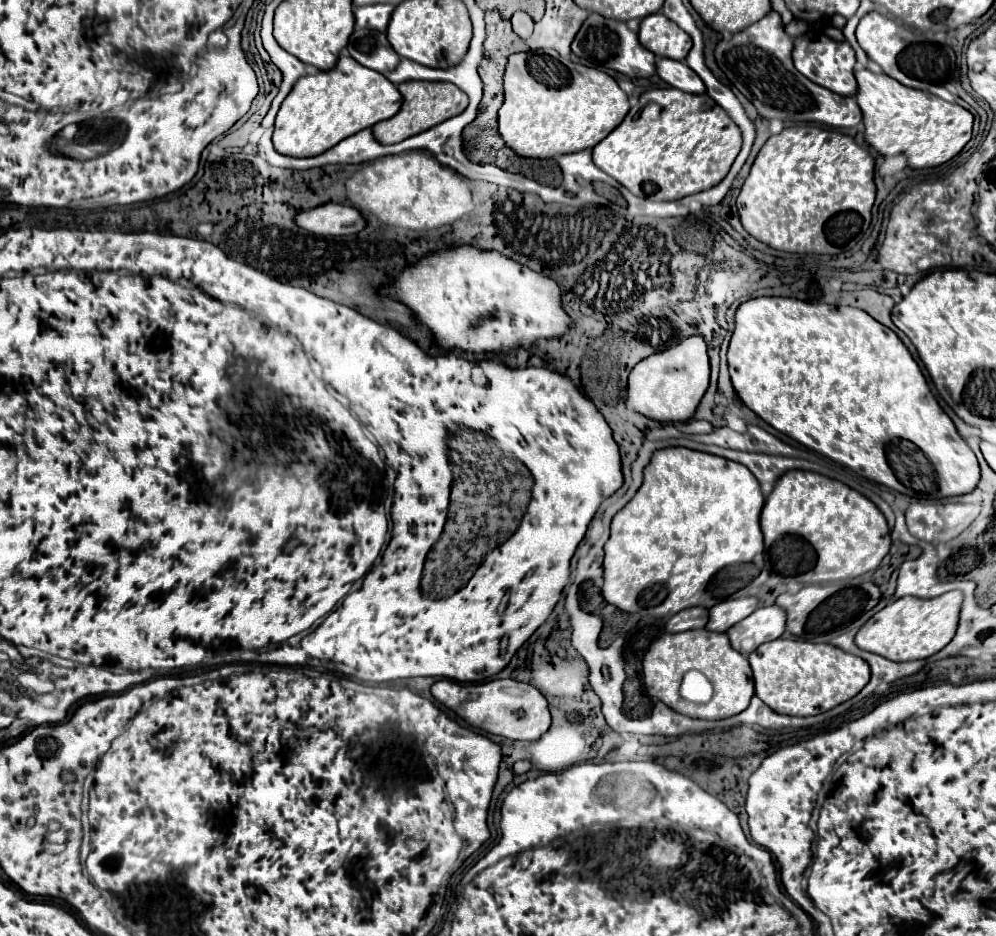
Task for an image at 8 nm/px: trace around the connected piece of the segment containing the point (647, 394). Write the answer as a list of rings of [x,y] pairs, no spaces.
[[[689,337],[675,347],[669,347],[661,353],[655,353],[643,361],[639,361],[627,379],[627,399],[625,405],[653,421],[675,423],[675,421],[689,421],[697,405],[701,403],[707,387],[709,387],[709,357],[707,345],[701,337]]]

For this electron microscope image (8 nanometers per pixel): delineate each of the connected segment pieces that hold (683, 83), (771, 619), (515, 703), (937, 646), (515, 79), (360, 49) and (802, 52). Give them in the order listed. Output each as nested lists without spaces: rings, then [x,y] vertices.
[[[659,59],[657,61],[657,73],[663,81],[667,81],[671,87],[687,91],[687,93],[705,93],[705,85],[699,79],[699,75],[695,75],[691,71],[691,67],[687,67],[683,61],[675,61],[675,59]]]
[[[777,605],[759,607],[739,623],[727,629],[727,637],[741,655],[753,653],[761,643],[781,637],[785,631],[785,613]]]
[[[441,679],[433,683],[431,693],[439,703],[455,711],[471,727],[477,727],[507,739],[535,741],[551,725],[547,699],[543,697],[543,693],[529,683],[521,683],[515,679],[495,679],[495,681],[475,683],[475,685],[461,685],[449,679]]]
[[[949,591],[935,599],[917,599],[917,597],[895,599],[889,605],[885,605],[881,611],[877,611],[857,631],[855,643],[863,651],[877,653],[893,661],[927,659],[939,653],[955,635],[955,625],[959,621],[961,603],[963,603],[963,595],[959,591]]]
[[[527,51],[509,57],[505,77],[505,103],[499,109],[499,133],[507,147],[521,157],[547,159],[555,155],[575,153],[595,147],[607,137],[629,113],[629,99],[613,77],[599,69],[591,69],[557,55],[555,51]]]
[[[357,27],[349,37],[347,51],[357,63],[379,73],[393,71],[401,61],[401,57],[389,45],[385,33],[361,29],[361,27]]]
[[[811,29],[793,41],[793,63],[799,73],[803,73],[807,79],[813,83],[827,87],[829,91],[835,91],[837,95],[851,97],[857,93],[857,81],[853,77],[853,67],[855,67],[855,51],[847,41],[833,41],[831,37],[823,35],[821,29]]]

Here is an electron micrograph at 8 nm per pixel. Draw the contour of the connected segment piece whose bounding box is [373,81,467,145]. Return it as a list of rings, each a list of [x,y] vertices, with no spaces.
[[[407,81],[399,85],[399,93],[403,95],[403,105],[397,115],[387,121],[381,121],[373,127],[373,135],[379,143],[399,143],[411,135],[427,131],[439,125],[445,119],[451,119],[465,111],[467,95],[455,87],[453,83],[433,83],[433,81]]]

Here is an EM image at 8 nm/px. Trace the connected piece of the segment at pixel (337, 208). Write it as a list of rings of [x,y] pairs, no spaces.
[[[325,203],[295,215],[295,225],[315,235],[351,235],[365,227],[357,209],[337,203]]]

